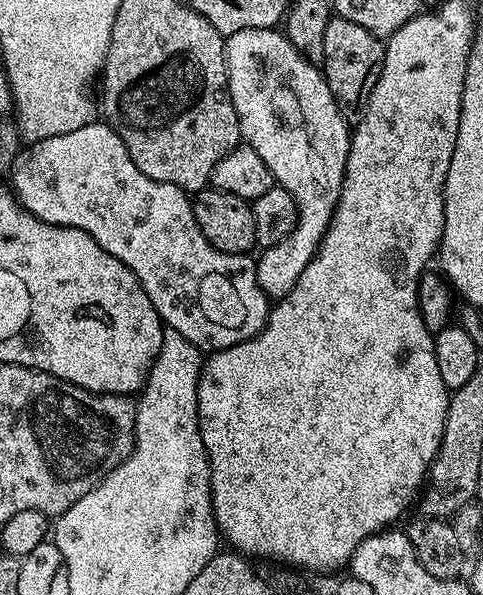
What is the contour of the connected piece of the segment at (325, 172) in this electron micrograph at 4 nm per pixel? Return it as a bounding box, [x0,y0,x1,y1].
[225,27,351,301]

